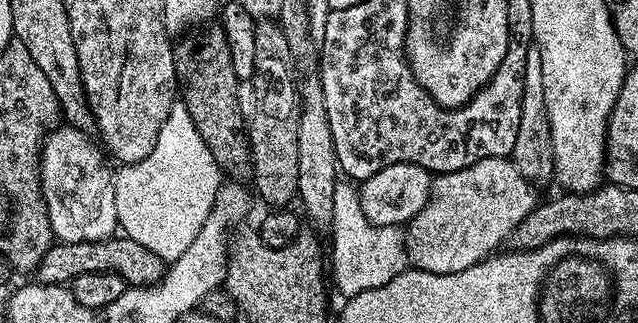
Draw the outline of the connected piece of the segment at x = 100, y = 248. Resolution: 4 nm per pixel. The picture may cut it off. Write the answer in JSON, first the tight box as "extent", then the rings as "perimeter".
{"extent":[36,236,168,287],"perimeter":[[[111,236],[99,242],[59,242],[55,241],[44,252],[36,271],[37,281],[43,286],[66,286],[76,276],[84,272],[112,272],[126,281],[127,287],[150,286],[159,282],[168,269],[160,256],[148,252],[136,240],[125,236]]]}

